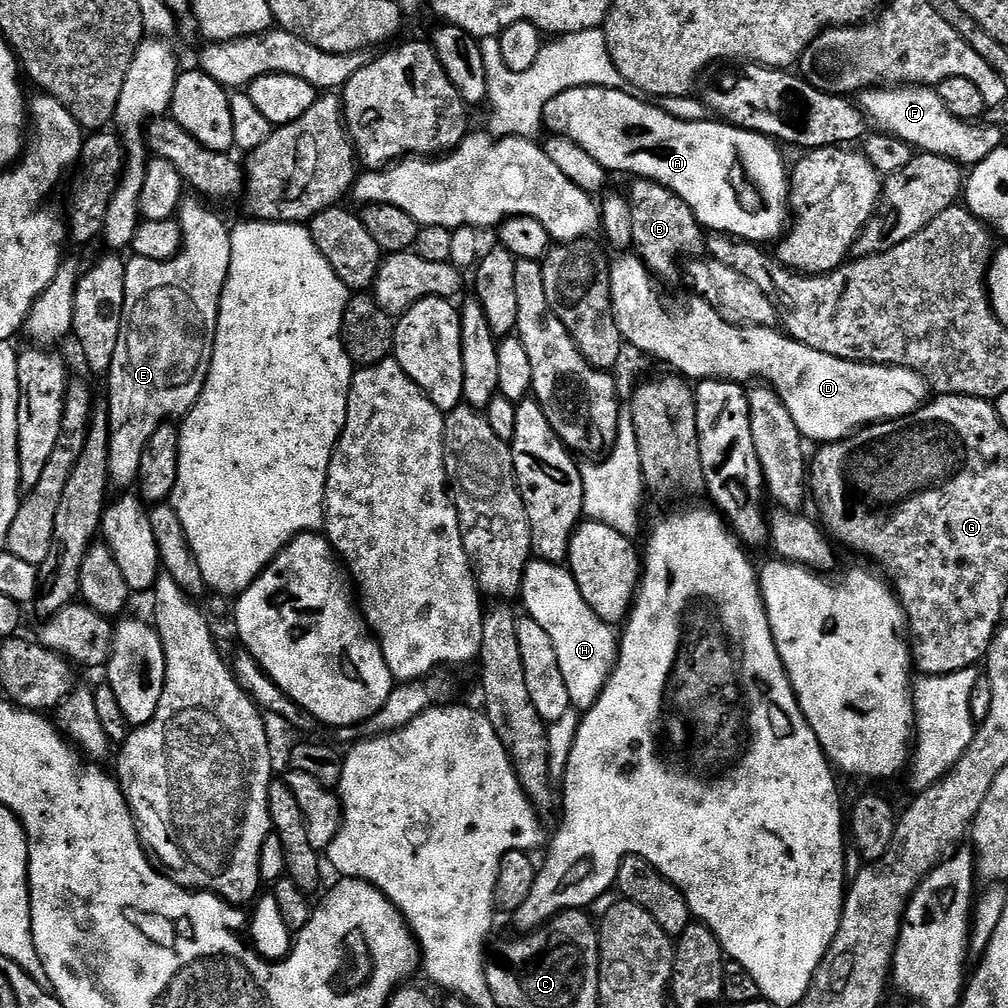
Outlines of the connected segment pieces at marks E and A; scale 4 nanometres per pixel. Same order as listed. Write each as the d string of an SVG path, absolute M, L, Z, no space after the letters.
M188 198L180 205L178 219L180 222L180 233L184 239L184 247L180 249L179 254L174 259L167 260L166 262L150 262L149 260L132 258L124 266L124 309L120 312L120 333L118 334L118 342L114 346L112 361L108 363L108 371L106 373L106 379L108 379L108 401L106 401L108 426L112 430L110 450L108 451L108 474L113 481L130 479L133 481L137 477L140 471L140 459L150 442L150 438L154 438L156 431L165 422L173 419L171 416L177 416L177 418L183 417L194 407L202 394L202 386L208 377L210 333L213 331L216 322L216 313L220 308L220 295L224 289L224 282L228 277L228 270L230 268L230 228L229 225L224 225L206 205L199 204L199 202L204 202L201 202L199 199L196 200Z
M616 86L571 88L545 106L542 120L557 128L561 137L584 150L604 168L605 173L625 172L628 178L653 180L671 188L672 193L690 206L696 221L709 233L725 232L740 240L760 242L756 240L775 241L785 231L784 219L790 216L790 168L784 165L781 149L773 141L727 122L687 124L684 120L675 120L664 112L652 112L650 105L643 104L648 102L635 95L627 96L618 89Z

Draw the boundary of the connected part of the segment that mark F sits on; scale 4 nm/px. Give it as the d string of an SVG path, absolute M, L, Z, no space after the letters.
M900 86L900 96L892 96L892 128L887 135L898 137L920 152L933 153L961 166L975 166L984 161L1004 142L997 125L980 128L950 114L939 93L928 86Z

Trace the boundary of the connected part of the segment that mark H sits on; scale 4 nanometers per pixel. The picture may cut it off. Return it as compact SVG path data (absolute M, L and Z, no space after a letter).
M533 559L524 571L524 580L520 583L519 599L524 600L523 611L554 642L554 654L558 658L560 682L568 694L569 705L573 709L587 710L598 702L600 691L606 686L608 677L616 667L618 636L613 625L600 620L582 598L578 582L567 567L549 564L546 560Z

